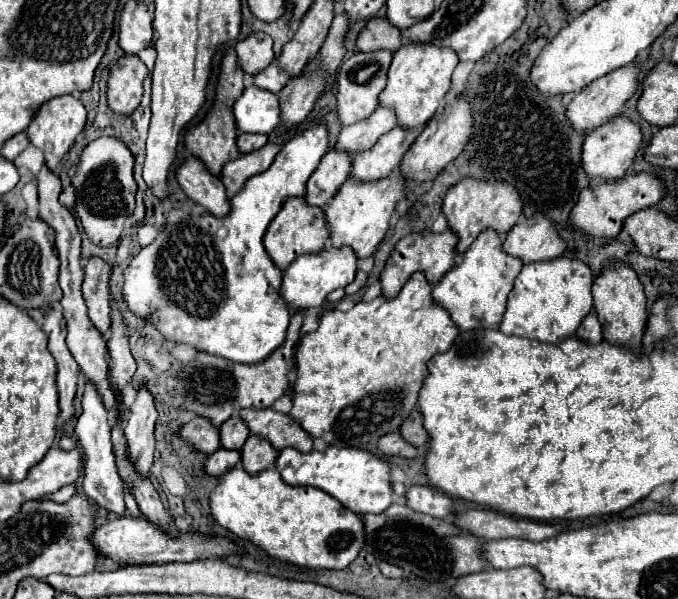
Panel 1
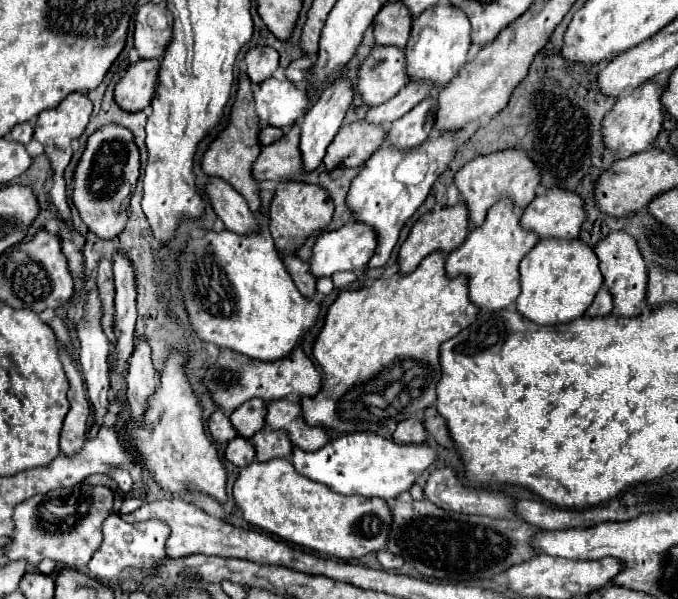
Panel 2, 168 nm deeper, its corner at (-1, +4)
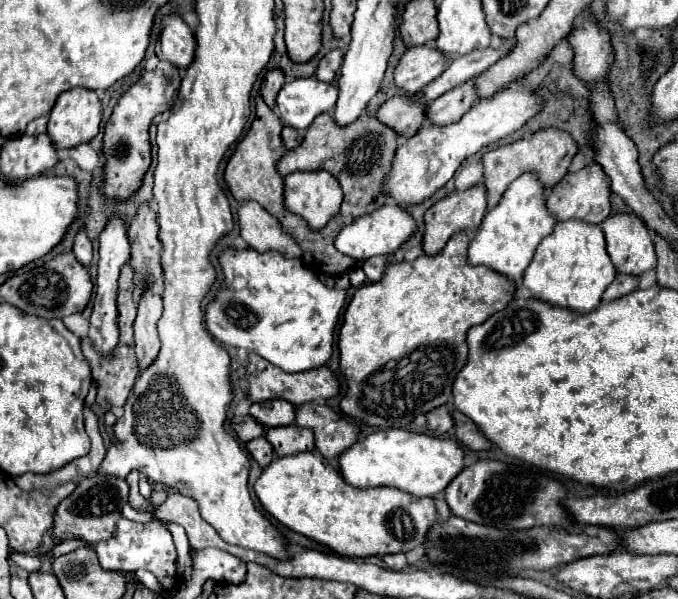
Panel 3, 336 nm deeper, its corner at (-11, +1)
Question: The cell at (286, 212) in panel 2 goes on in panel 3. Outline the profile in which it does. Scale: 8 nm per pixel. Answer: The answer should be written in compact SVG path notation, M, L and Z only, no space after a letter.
M296 171L286 175L284 199L286 199L286 207L292 213L304 217L312 229L322 229L340 211L342 189L328 171Z

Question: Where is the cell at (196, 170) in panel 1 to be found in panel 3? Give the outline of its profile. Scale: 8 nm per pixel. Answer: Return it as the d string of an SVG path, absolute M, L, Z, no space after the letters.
M256 201L242 203L238 209L238 225L242 239L258 253L278 251L284 257L302 257L302 249L294 237L290 237L280 221L270 215Z

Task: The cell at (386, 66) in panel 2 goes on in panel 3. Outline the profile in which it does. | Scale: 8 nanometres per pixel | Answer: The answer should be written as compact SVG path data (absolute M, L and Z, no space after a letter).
M420 45L420 47L410 47L396 71L394 71L394 81L396 87L402 89L404 93L416 93L424 89L428 83L432 83L436 77L448 69L450 61L446 55L440 55L436 47L430 45Z

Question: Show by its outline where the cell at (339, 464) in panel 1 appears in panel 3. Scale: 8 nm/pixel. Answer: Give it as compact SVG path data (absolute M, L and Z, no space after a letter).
M404 429L376 431L348 449L340 461L340 471L352 487L396 487L416 497L434 497L464 469L464 451L458 441L412 433Z

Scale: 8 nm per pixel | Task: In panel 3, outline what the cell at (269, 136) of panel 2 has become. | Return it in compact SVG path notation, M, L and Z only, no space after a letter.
M284 127L282 129L282 141L284 141L286 149L294 149L302 141L302 135L292 127Z

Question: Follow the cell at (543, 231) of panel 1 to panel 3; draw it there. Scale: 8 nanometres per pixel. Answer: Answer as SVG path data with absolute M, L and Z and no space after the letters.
M598 163L584 167L576 173L566 173L548 193L546 199L548 211L556 217L556 221L564 219L582 219L588 223L602 223L610 215L610 187L606 183L606 175Z

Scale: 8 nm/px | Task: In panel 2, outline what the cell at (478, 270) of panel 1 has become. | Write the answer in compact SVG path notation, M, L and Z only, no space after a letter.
M500 200L488 210L488 216L482 226L468 234L468 240L448 254L446 258L446 276L466 276L470 302L480 310L504 310L512 306L520 294L518 284L518 264L532 250L538 238L532 232L522 232L518 226L518 214L508 200Z

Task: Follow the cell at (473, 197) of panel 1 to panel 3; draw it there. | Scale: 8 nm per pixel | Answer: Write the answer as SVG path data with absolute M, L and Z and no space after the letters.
M556 127L536 131L530 139L518 139L514 143L486 151L482 161L484 161L484 185L488 191L488 207L492 209L500 201L506 187L526 171L534 171L540 177L542 185L554 185L568 173L570 161L576 155L576 151L578 151L578 145L570 137L570 133Z

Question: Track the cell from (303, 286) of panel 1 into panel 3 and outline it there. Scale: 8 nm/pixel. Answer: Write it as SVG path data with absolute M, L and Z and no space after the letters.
M386 203L380 209L376 209L368 215L362 215L360 221L354 221L348 227L344 227L340 231L340 235L336 237L336 249L344 255L354 257L356 261L366 261L374 255L394 253L400 245L404 245L416 233L416 229L418 229L418 225L406 207L402 207L398 203Z

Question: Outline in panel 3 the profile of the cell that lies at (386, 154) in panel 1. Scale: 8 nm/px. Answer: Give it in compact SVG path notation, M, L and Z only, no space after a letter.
M474 79L446 91L444 95L440 95L438 99L434 99L428 107L428 123L434 125L448 125L454 123L456 119L460 119L478 99L476 93L476 83Z

